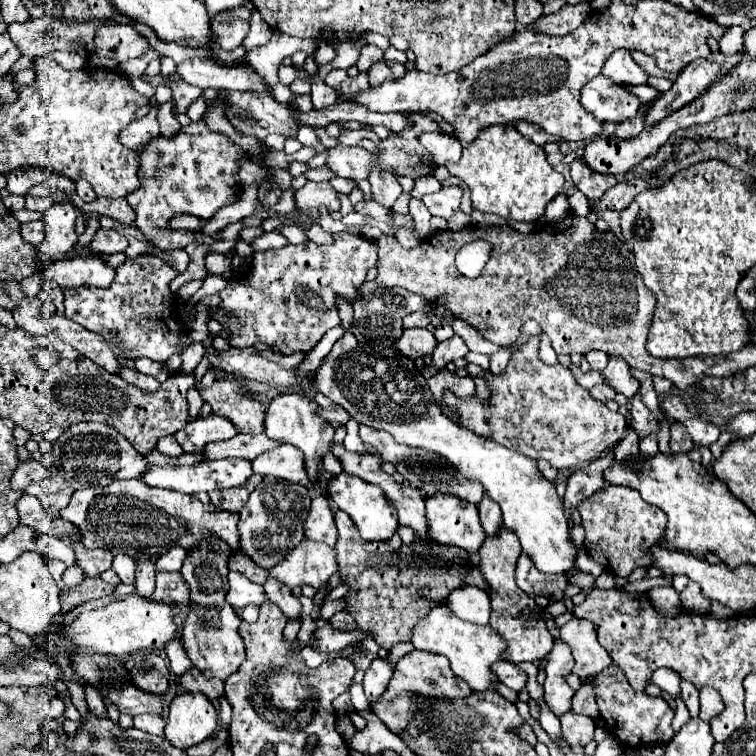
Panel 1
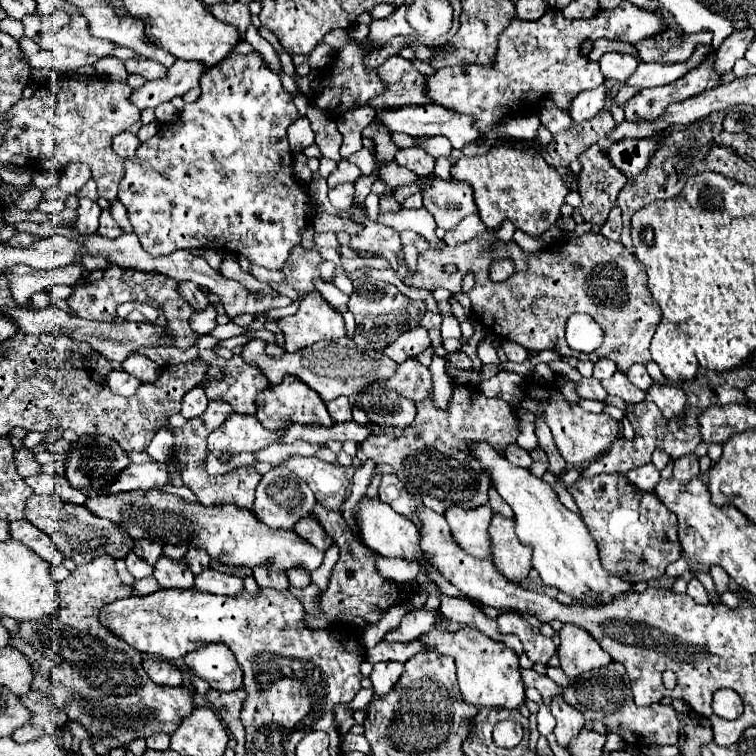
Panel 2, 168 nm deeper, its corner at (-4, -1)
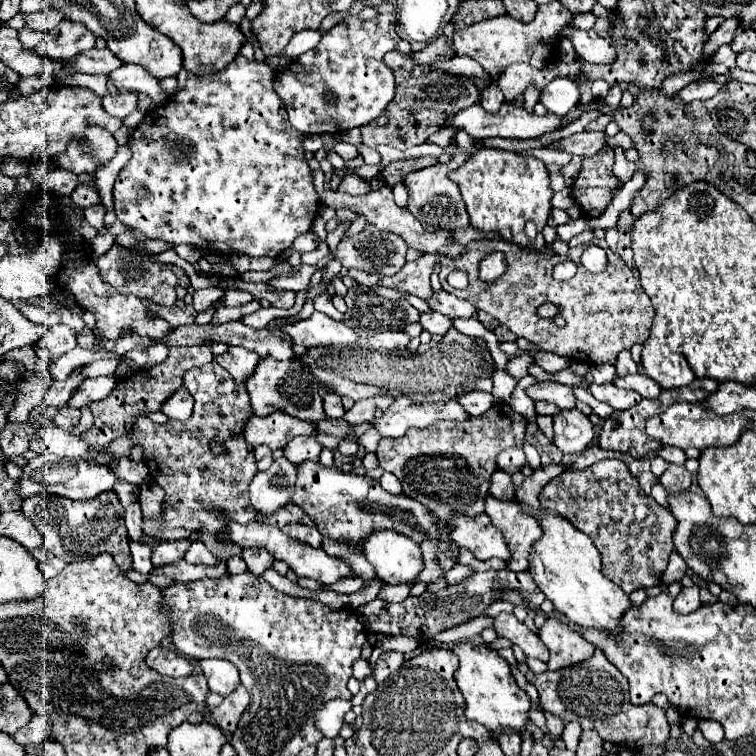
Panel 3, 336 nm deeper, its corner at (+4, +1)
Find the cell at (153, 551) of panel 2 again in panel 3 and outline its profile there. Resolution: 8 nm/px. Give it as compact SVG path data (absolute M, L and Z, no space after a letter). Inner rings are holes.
M138 499L132 505L128 505L126 515L124 515L124 521L126 521L126 529L128 529L128 537L130 539L150 541L150 545L158 545L160 543L154 537L144 537L142 535L142 509L140 509L140 501Z

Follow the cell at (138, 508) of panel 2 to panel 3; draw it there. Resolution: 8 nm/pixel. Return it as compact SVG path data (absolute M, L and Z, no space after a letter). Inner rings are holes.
M230 521L228 523L228 535L242 549L246 549L246 547L264 547L276 559L284 561L298 577L310 577L310 579L316 579L316 581L326 583L326 585L336 583L344 577L356 577L356 573L352 571L352 567L346 561L340 561L336 557L326 555L320 547L310 547L310 545L304 545L300 541L292 541L292 537L286 537L286 533L282 533L274 525L264 525L264 521L252 521L248 525L240 525L236 521Z

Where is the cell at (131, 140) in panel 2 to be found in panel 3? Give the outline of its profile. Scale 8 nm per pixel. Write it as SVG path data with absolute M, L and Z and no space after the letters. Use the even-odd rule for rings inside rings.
M88 127L86 133L84 133L84 137L68 143L66 151L60 153L60 155L56 157L56 161L60 161L60 165L62 165L64 169L72 169L74 173L80 175L80 173L94 173L98 167L106 165L114 155L116 155L116 141L114 141L112 133L108 133L108 131L102 129L102 127Z

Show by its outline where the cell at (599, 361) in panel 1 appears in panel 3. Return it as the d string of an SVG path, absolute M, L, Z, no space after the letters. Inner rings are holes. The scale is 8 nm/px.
M600 363L590 367L590 377L594 383L610 383L616 377L616 367L612 363Z

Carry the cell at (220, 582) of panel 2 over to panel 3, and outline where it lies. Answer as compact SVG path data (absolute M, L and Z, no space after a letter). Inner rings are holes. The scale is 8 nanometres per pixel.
M176 561L174 565L164 565L164 567L154 567L152 573L154 575L168 575L172 577L174 581L182 581L182 583L188 583L188 581L198 581L198 579L216 579L216 577L222 577L226 571L226 565L224 563L218 563L216 567L208 567L208 565L190 565L186 561Z

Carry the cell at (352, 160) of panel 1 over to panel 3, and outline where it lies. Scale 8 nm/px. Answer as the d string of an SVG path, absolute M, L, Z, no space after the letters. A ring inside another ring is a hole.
M344 141L336 143L336 145L334 145L334 151L336 151L344 161L350 161L350 159L354 159L354 157L358 155L358 149L356 149L354 145L350 145L350 143L344 143Z

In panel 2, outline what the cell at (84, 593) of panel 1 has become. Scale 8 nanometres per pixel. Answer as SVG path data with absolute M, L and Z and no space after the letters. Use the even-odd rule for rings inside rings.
M100 557L92 563L80 565L74 573L70 573L68 579L58 585L62 585L62 607L56 609L52 615L38 619L36 623L22 623L20 633L12 637L12 645L22 651L34 667L32 689L44 691L48 697L52 697L52 703L66 711L70 721L82 723L92 735L108 731L112 737L108 741L96 743L94 747L98 755L108 753L112 747L128 745L134 737L148 737L158 731L174 731L180 725L180 719L184 719L184 715L190 715L190 711L194 709L188 689L154 685L142 669L142 655L138 651L132 651L126 643L120 643L120 639L108 633L106 627L98 621L98 613L104 605L132 595L132 589L118 579L114 559Z

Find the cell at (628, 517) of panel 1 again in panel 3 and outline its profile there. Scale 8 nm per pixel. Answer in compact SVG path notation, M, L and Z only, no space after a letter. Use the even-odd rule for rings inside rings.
M604 459L586 469L568 471L568 473L558 475L542 489L540 503L544 505L544 509L560 513L576 529L580 529L582 533L592 537L594 545L598 547L598 551L602 555L602 573L610 581L620 585L624 589L624 593L630 595L636 589L648 589L648 587L654 587L660 583L660 577L668 565L668 557L674 551L672 533L678 523L668 509L660 507L652 497L646 497L642 493L636 477L630 473L626 463L622 463L620 459Z

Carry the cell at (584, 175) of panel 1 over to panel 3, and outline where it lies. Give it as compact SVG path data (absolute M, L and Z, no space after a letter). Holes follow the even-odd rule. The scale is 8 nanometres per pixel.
M604 147L596 157L584 157L578 179L572 185L572 193L582 213L588 217L600 217L612 201L612 193L618 189L618 181L612 173L614 149Z

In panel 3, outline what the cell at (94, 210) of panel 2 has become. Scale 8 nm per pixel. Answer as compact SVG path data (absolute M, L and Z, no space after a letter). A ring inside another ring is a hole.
M92 175L92 183L80 183L74 193L72 193L72 201L74 205L78 205L80 209L86 209L88 205L96 205L100 203L100 195L96 189L96 177Z

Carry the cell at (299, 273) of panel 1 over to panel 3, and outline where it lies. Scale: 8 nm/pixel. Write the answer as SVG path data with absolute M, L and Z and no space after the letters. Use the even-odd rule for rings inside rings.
M314 313L310 319L298 321L294 325L280 327L284 333L290 333L296 345L306 349L312 347L356 347L358 335L346 327L342 321L332 321L322 313Z

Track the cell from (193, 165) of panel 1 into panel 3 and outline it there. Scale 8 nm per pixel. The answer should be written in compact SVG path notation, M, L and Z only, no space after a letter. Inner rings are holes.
M238 55L236 61L232 61L232 65L228 65L224 71L212 73L212 75L198 77L198 75L182 69L178 75L178 91L174 95L170 95L166 105L162 105L158 109L154 107L144 115L144 121L132 131L132 135L128 139L128 147L132 151L132 159L120 171L116 183L114 183L114 209L116 209L118 219L126 227L130 227L132 231L144 233L150 239L162 239L162 241L168 241L174 245L188 243L198 249L208 249L208 253L220 253L220 255L246 253L246 255L254 255L254 257L278 257L282 251L286 251L292 245L292 241L296 237L310 231L310 225L312 225L314 217L318 215L318 193L314 189L312 169L304 157L302 133L298 133L290 125L286 107L272 87L272 69L266 63L248 61L246 57Z

